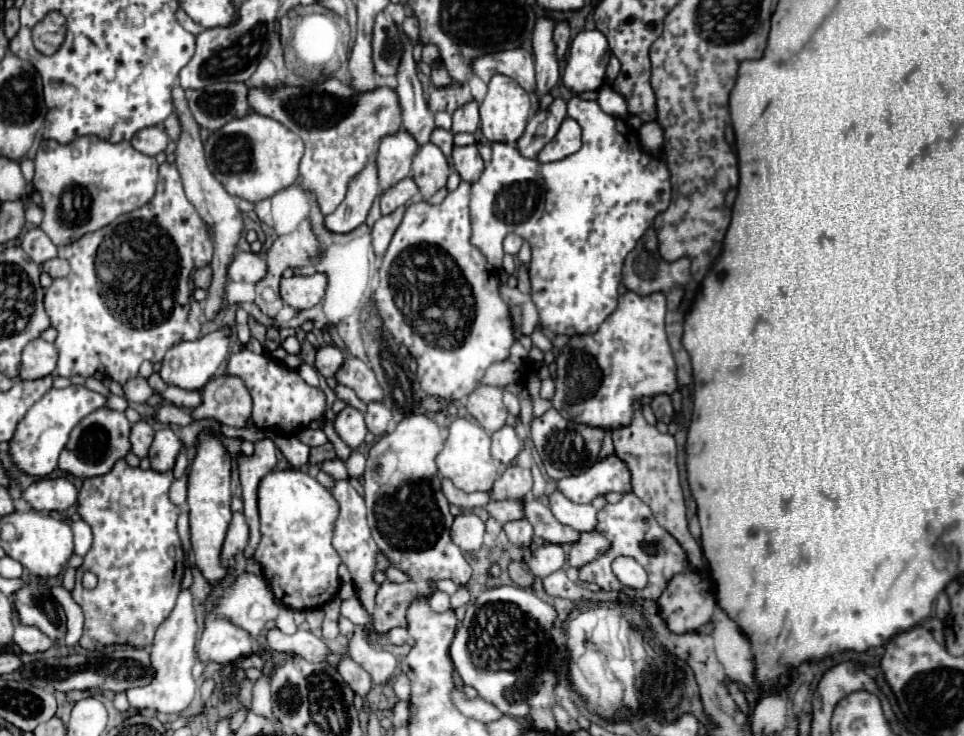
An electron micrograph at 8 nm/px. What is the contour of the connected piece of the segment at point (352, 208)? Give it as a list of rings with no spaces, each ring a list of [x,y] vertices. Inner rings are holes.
[[[370,162],[360,176],[350,182],[350,190],[344,202],[336,208],[334,214],[324,218],[324,226],[334,234],[348,234],[362,226],[368,218],[374,198],[380,194],[378,190],[378,174],[376,164]]]

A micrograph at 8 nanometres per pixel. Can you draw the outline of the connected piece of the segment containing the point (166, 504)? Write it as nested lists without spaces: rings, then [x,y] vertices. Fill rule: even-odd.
[[[118,460],[114,468],[96,478],[88,478],[82,484],[78,496],[78,514],[92,528],[94,542],[88,554],[84,556],[84,564],[76,574],[76,588],[72,590],[72,598],[84,610],[84,634],[80,644],[88,650],[102,650],[110,644],[132,644],[138,648],[150,646],[156,628],[168,618],[170,610],[174,610],[174,602],[182,590],[182,574],[184,574],[184,550],[176,532],[178,506],[174,506],[168,498],[168,488],[172,484],[172,474],[160,474],[154,470],[130,468],[126,460]],[[82,572],[94,572],[98,576],[98,586],[94,590],[86,590],[82,586]]]

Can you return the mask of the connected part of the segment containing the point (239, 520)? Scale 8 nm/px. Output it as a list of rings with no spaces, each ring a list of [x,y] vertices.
[[[234,512],[226,538],[224,538],[224,544],[222,544],[222,558],[226,558],[226,560],[234,558],[236,554],[240,554],[246,548],[246,544],[248,544],[248,526],[246,526],[244,514]]]

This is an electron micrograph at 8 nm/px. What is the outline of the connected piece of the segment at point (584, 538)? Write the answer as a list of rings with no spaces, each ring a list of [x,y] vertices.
[[[582,532],[580,538],[578,538],[578,542],[572,542],[570,544],[568,564],[574,566],[574,568],[580,568],[582,564],[592,562],[596,558],[596,552],[606,550],[608,546],[610,544],[608,544],[608,540],[602,534],[598,534],[598,532],[594,532],[594,534]]]

